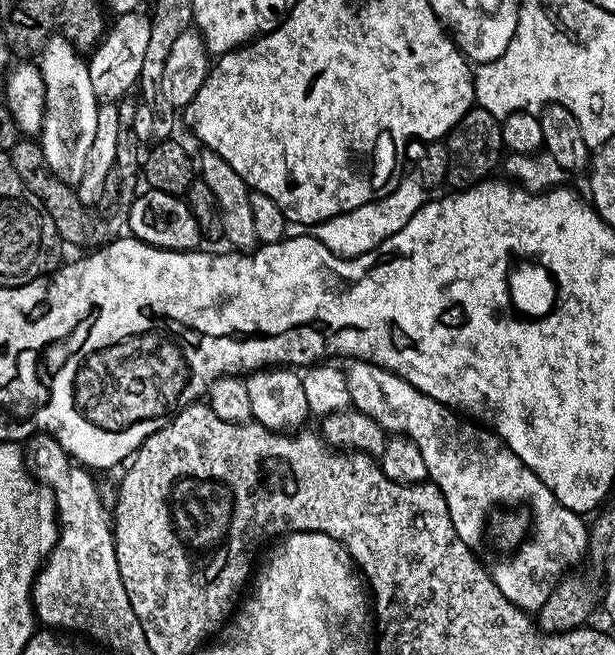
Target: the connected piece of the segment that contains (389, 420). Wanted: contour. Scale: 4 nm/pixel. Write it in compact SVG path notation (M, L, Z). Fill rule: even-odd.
M353 359L349 368L346 368L348 382L348 399L351 407L357 412L368 415L374 422L381 425L388 434L409 436L422 450L422 459L426 461L428 480L438 486L442 498L446 498L446 506L450 506L450 522L454 522L456 537L466 546L476 546L483 536L486 536L486 520L484 512L491 510L495 504L508 504L504 506L520 506L516 504L529 504L532 507L530 520L534 527L530 532L530 542L525 542L511 553L509 560L501 564L491 565L490 571L496 581L498 590L510 598L518 607L529 614L536 614L550 598L562 576L571 564L576 564L580 559L589 555L588 535L589 525L581 513L570 510L554 498L554 494L544 483L536 477L504 444L504 441L495 432L463 415L457 414L445 404L438 403L434 398L422 394L410 382L406 382L398 374L380 368L369 360Z

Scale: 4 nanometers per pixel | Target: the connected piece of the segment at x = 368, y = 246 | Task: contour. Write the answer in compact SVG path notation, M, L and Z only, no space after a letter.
M407 178L396 189L385 191L379 198L366 202L349 212L339 212L321 224L315 225L314 235L326 250L333 252L335 256L350 257L358 254L366 254L374 250L390 234L398 234L414 214L418 214L420 207L426 203L426 189L419 180Z

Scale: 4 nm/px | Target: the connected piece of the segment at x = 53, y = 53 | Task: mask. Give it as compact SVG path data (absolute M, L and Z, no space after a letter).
M52 34L38 53L38 67L44 83L44 117L38 143L52 173L76 186L86 170L86 153L94 142L94 130L98 130L100 104L94 86L90 86L88 60L70 41Z

